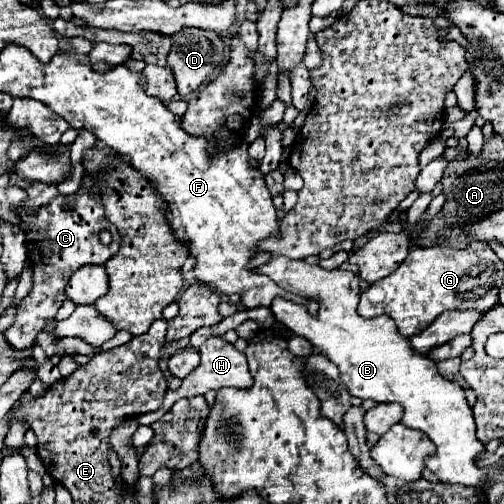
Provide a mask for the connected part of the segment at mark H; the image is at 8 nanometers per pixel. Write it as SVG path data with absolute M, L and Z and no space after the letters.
M213 335L209 337L201 347L199 347L199 355L201 355L201 363L183 379L183 385L179 387L179 391L175 391L175 399L181 397L195 397L195 395L205 395L209 389L221 389L221 387L251 387L253 385L253 377L249 373L247 367L247 359L241 351L237 351L231 343L223 341L221 337Z

